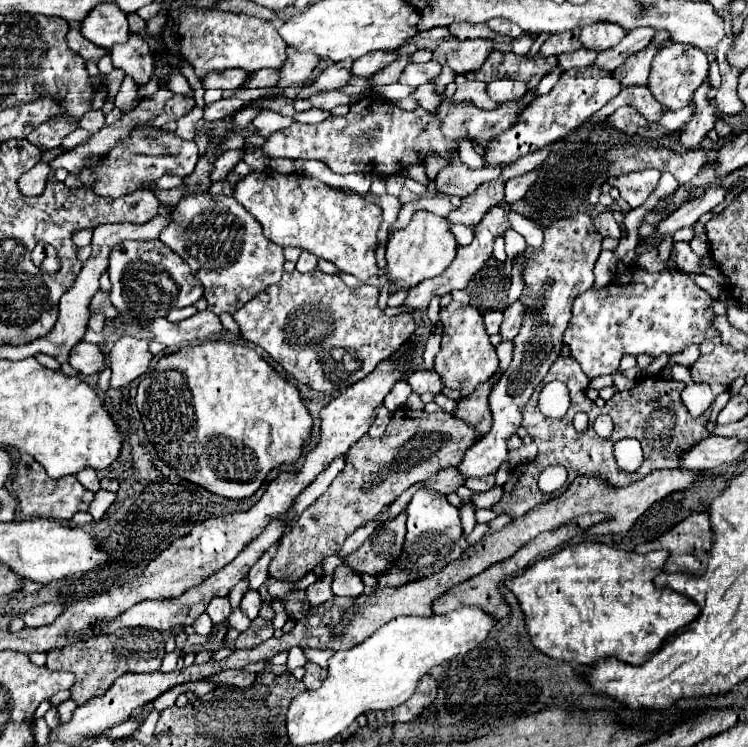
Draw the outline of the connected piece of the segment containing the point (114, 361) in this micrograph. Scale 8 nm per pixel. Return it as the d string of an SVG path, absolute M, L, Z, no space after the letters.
M122 336L110 350L110 388L122 388L142 376L148 370L150 360L152 354L148 350L148 340Z

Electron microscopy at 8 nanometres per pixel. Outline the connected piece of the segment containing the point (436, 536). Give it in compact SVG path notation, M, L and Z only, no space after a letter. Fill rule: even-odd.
M418 488L416 494L412 496L408 508L408 520L406 520L406 544L404 544L404 552L400 556L400 560L394 564L394 568L390 568L390 572L384 572L378 578L378 586L400 586L406 584L410 580L418 580L430 574L440 572L446 564L454 562L460 554L460 538L462 538L462 524L460 524L460 512L456 506L448 504L446 496L432 490L432 488Z

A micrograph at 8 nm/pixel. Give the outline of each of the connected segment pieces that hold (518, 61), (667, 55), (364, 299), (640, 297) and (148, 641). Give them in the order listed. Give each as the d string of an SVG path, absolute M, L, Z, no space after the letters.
M492 50L490 56L486 58L484 66L480 70L472 72L470 78L482 80L482 82L492 82L492 80L500 80L500 78L522 80L532 90L532 88L538 86L538 82L550 70L554 70L556 64L558 64L556 56L544 58L542 54L536 54L536 56L528 58L528 54L518 56L514 52Z
M668 44L656 54L656 60L652 62L648 88L664 110L678 110L692 102L694 90L706 78L708 78L708 58L700 48L690 44Z
M294 270L292 274L284 272L280 284L272 284L270 290L264 290L260 296L254 296L250 302L246 302L234 314L234 320L240 326L240 336L264 348L286 370L288 376L308 384L318 392L332 392L368 376L382 360L408 342L410 334L414 332L412 314L400 314L392 318L386 316L378 306L378 296L378 286L348 288L338 276L328 276L320 270L308 274Z
M628 268L602 290L588 290L574 300L572 320L568 324L568 330L564 332L564 344L570 348L570 358L574 358L582 366L588 378L612 374L624 354L650 354L656 358L666 352L672 356L690 344L700 344L706 338L714 338L718 332L710 324L714 316L710 304L710 294L688 280L682 272L672 274L668 270L662 270L656 274L648 274L642 268Z
M128 628L112 636L98 636L86 642L74 642L64 648L54 648L48 652L46 666L52 670L68 670L76 674L76 684L72 686L72 700L84 704L94 696L104 694L112 682L126 672L156 672L164 658L164 634L146 628Z

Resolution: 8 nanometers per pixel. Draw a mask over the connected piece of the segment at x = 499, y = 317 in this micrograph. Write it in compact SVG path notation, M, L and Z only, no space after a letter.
M490 310L484 314L484 324L486 324L486 332L492 336L492 334L498 334L500 332L500 324L504 320L504 312L502 310Z

